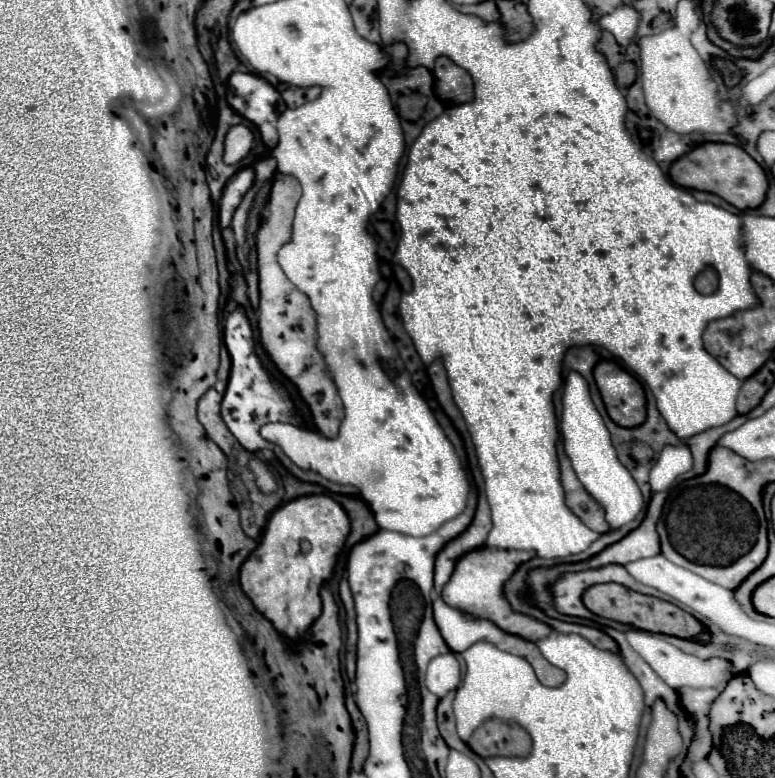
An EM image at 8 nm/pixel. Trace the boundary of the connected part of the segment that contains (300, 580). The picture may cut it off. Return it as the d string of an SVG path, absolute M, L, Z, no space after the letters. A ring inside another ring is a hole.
M325 494L301 496L283 504L273 512L259 546L243 562L239 574L243 592L251 598L257 612L263 614L275 626L275 630L287 638L289 646L295 646L301 638L309 638L309 628L313 626L313 620L321 616L319 592L323 582L327 582L333 576L337 554L341 552L347 534L349 534L349 516L339 502L335 502ZM303 542L309 544L309 550L303 550Z

